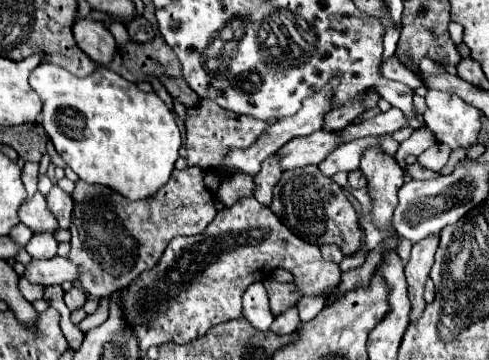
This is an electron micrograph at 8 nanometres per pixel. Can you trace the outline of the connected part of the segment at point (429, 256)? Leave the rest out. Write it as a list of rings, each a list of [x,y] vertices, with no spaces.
[[[427,237],[421,243],[415,243],[411,249],[411,259],[405,265],[405,277],[407,277],[407,289],[409,289],[409,301],[411,301],[411,323],[415,323],[423,309],[425,309],[425,299],[423,299],[423,289],[425,281],[429,279],[429,271],[433,267],[433,255],[437,251],[439,239],[437,237]]]

